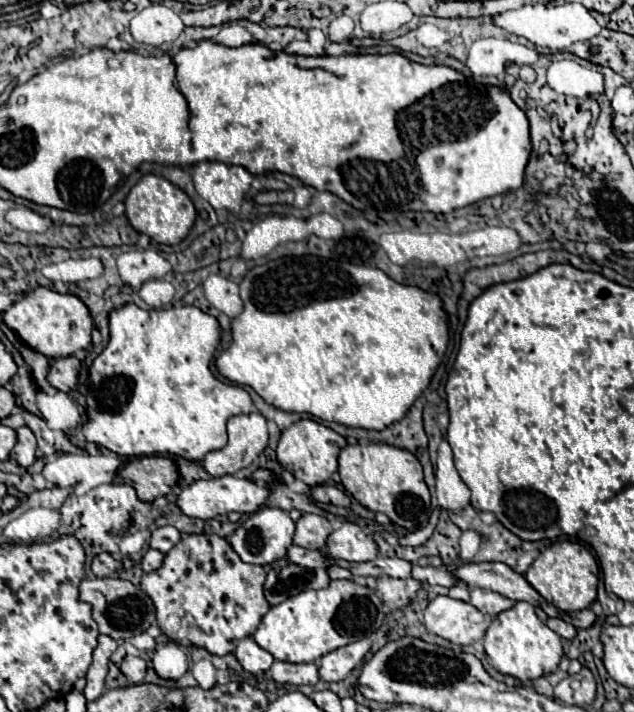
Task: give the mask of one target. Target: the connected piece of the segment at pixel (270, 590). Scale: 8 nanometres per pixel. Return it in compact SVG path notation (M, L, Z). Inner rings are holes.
M285 564L281 568L273 568L265 580L265 598L275 606L309 588L325 588L331 578L325 568L309 570L297 564Z

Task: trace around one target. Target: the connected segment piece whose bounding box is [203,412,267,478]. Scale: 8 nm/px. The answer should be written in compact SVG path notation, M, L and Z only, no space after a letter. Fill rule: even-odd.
M239 414L227 422L229 442L225 448L209 452L203 460L203 468L211 476L235 474L247 468L267 446L267 422L261 414Z

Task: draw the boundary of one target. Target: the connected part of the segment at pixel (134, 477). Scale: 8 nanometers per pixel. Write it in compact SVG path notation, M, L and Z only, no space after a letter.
M143 456L125 462L119 468L121 482L133 486L139 494L139 500L151 502L159 496L165 496L177 484L177 468L169 458L161 456Z

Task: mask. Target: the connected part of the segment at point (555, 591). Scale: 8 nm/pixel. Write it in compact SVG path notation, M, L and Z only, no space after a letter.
M565 540L541 552L539 558L529 566L525 578L547 602L551 602L561 612L577 612L589 608L591 602L597 598L597 582L599 582L597 574L599 564L593 558L593 554L583 544Z

